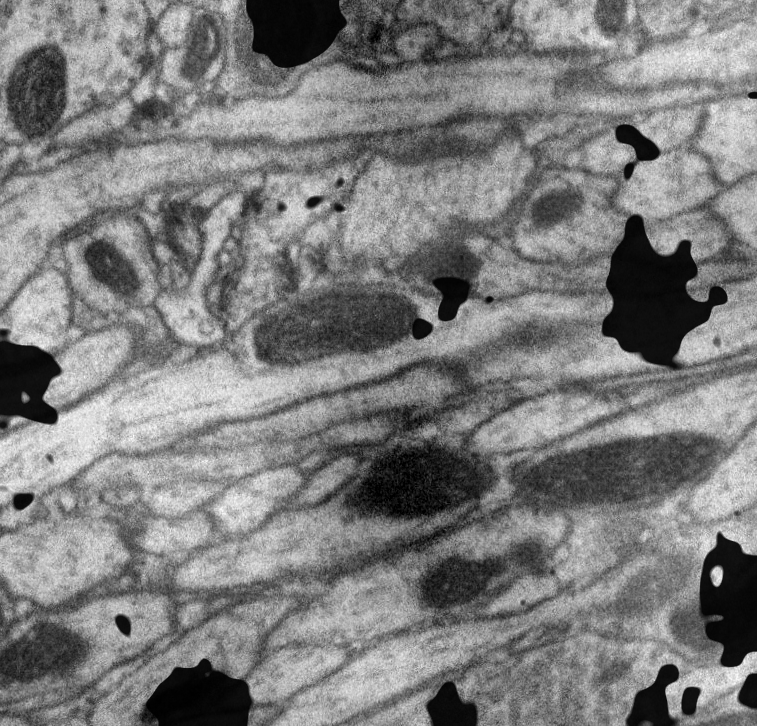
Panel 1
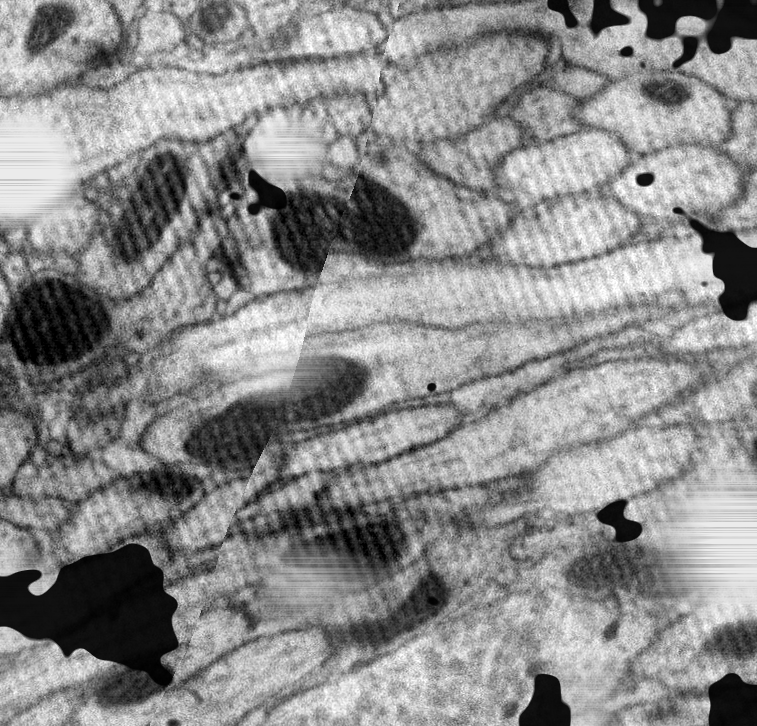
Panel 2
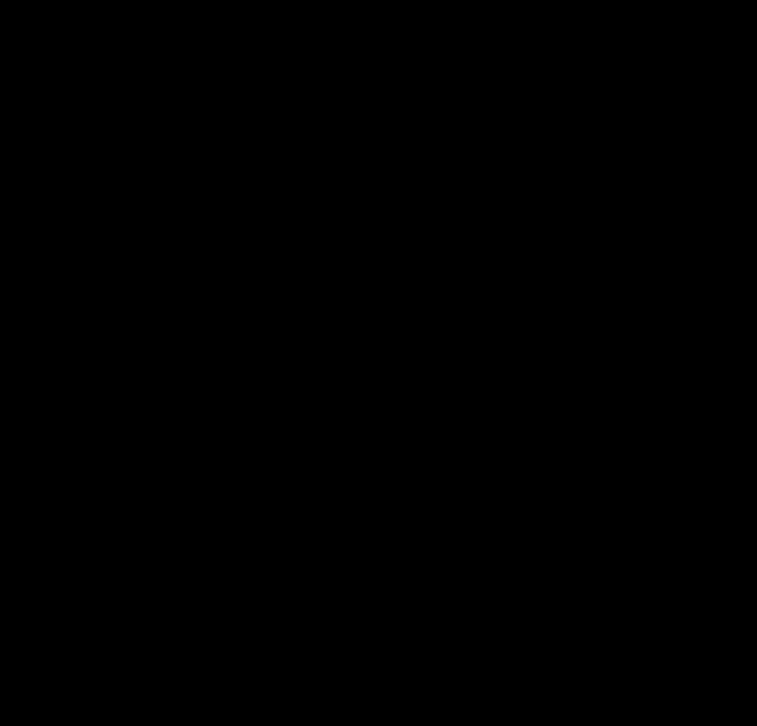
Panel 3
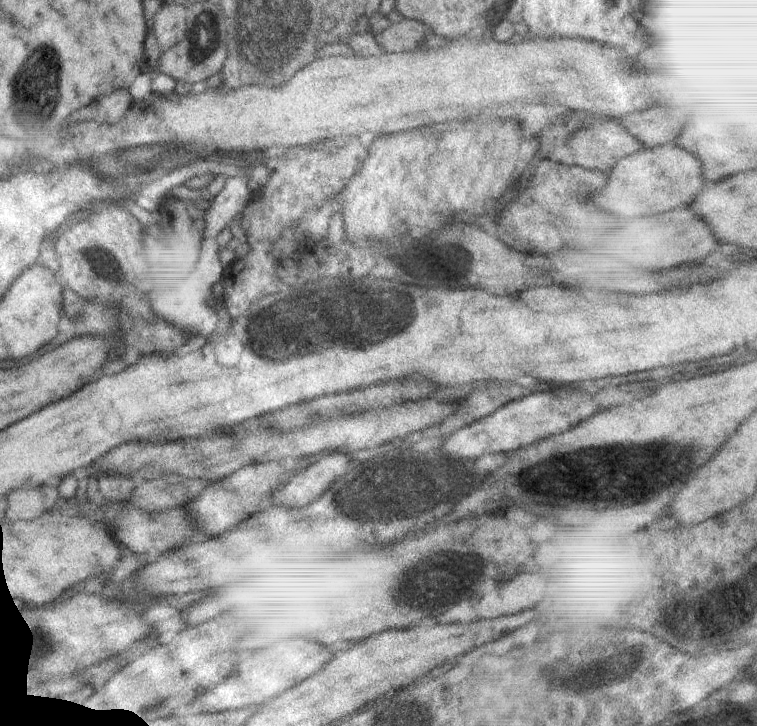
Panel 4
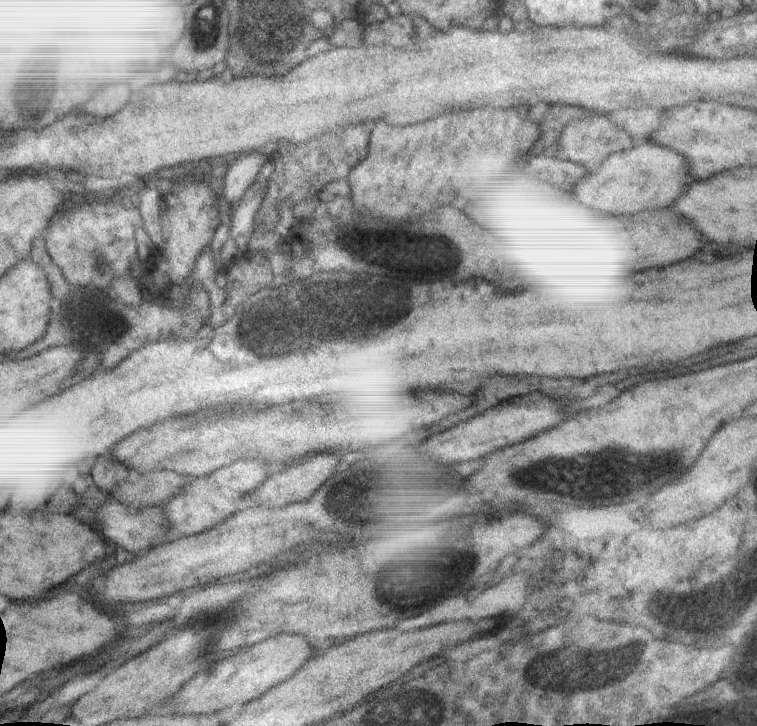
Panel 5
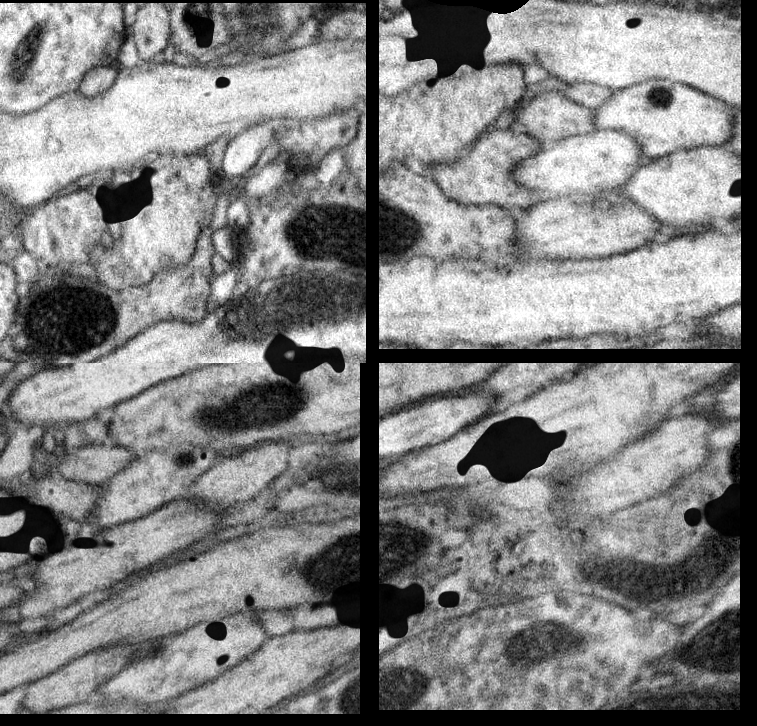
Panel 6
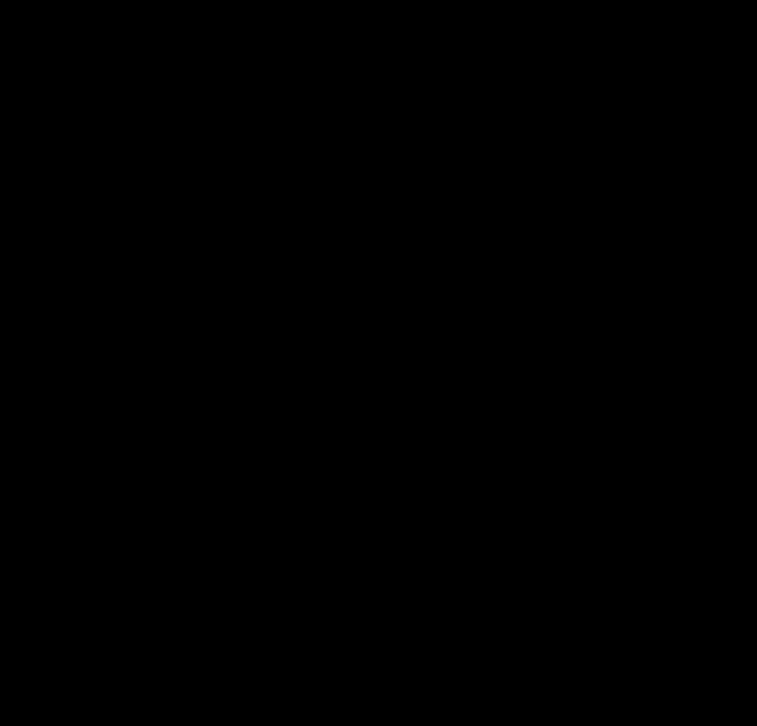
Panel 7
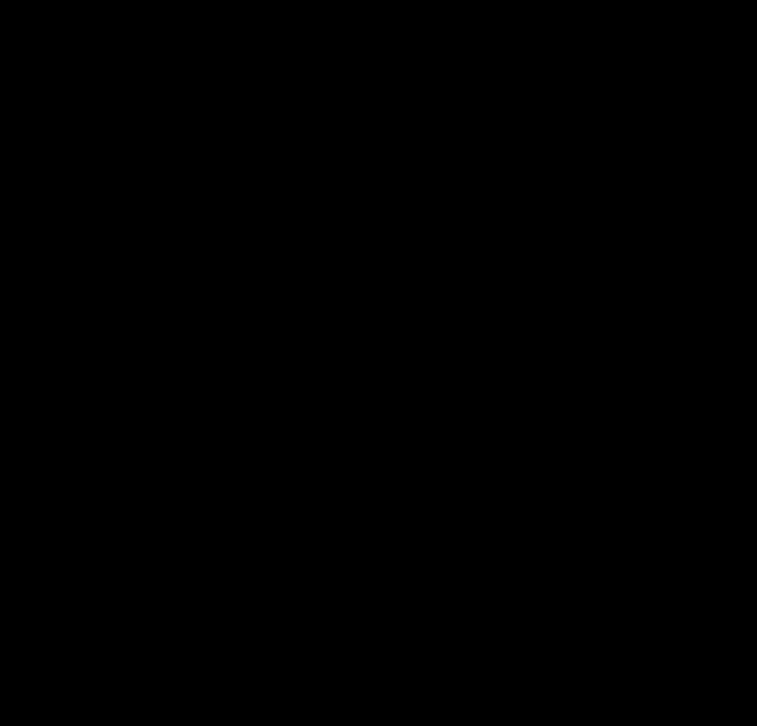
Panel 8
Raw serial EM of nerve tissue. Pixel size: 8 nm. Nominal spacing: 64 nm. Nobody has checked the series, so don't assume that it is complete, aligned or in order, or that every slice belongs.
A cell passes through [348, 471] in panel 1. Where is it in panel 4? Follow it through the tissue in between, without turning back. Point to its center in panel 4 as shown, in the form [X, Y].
[306, 486]

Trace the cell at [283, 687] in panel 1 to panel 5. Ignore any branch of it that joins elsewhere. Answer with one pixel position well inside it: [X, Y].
[237, 680]

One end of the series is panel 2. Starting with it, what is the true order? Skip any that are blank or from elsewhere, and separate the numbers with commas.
2, 6, 5, 4, 1

